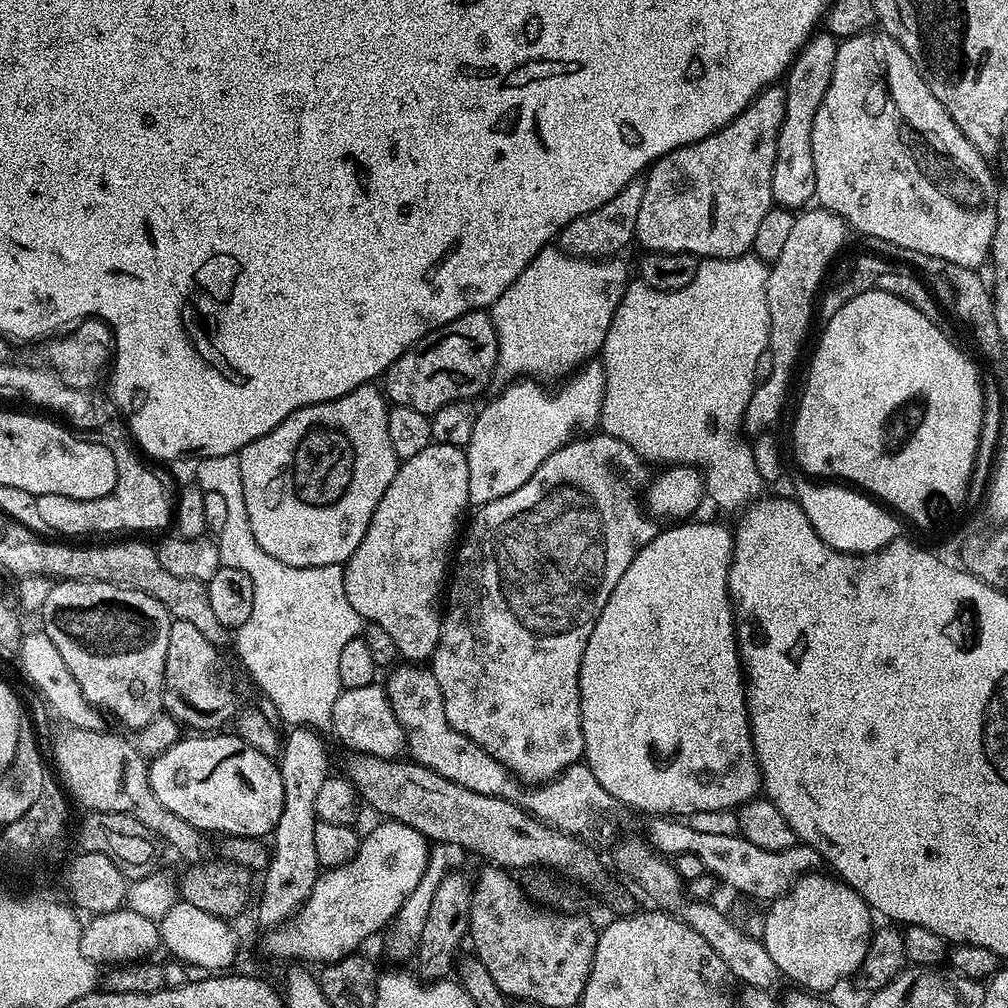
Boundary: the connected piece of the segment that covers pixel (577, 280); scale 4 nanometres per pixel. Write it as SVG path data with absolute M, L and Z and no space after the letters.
M549 246L541 250L539 254L528 263L526 270L522 270L522 274L518 274L518 278L514 278L514 282L510 282L508 289L492 303L490 315L492 317L492 325L496 331L496 337L498 338L496 367L499 375L501 377L503 375L512 376L508 378L544 378L540 376L571 377L577 368L593 359L593 357L603 349L604 343L606 342L606 330L610 330L610 322L614 318L614 310L618 310L618 302L622 298L622 294L629 283L628 268L620 261L620 258L574 256L571 252L565 252L556 246Z

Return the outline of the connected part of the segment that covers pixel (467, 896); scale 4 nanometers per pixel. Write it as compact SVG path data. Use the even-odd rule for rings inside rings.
M445 871L442 882L438 882L438 890L434 892L434 902L430 902L430 914L426 918L426 926L422 926L420 943L416 949L414 964L417 964L418 975L425 982L447 980L453 975L454 962L452 955L460 943L465 943L469 935L470 906L472 905L473 877L464 872Z

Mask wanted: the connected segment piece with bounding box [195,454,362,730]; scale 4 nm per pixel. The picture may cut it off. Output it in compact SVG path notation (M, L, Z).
M239 455L200 456L197 461L195 483L204 492L222 494L222 499L226 502L226 523L215 537L220 563L223 567L237 568L250 574L250 582L254 582L254 610L235 633L236 652L240 655L245 670L252 675L253 682L261 688L261 693L274 702L285 725L288 723L288 726L327 729L332 722L334 702L342 691L338 678L338 661L346 642L357 639L362 632L358 610L354 610L354 606L350 606L350 598L346 598L344 569L338 564L299 568L286 566L286 562L278 562L278 558L270 558L270 554L266 554L266 550L258 546L254 530L250 530L246 498L242 494L242 466Z

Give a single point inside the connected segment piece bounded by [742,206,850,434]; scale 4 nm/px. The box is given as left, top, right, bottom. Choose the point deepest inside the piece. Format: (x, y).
(812, 243)

